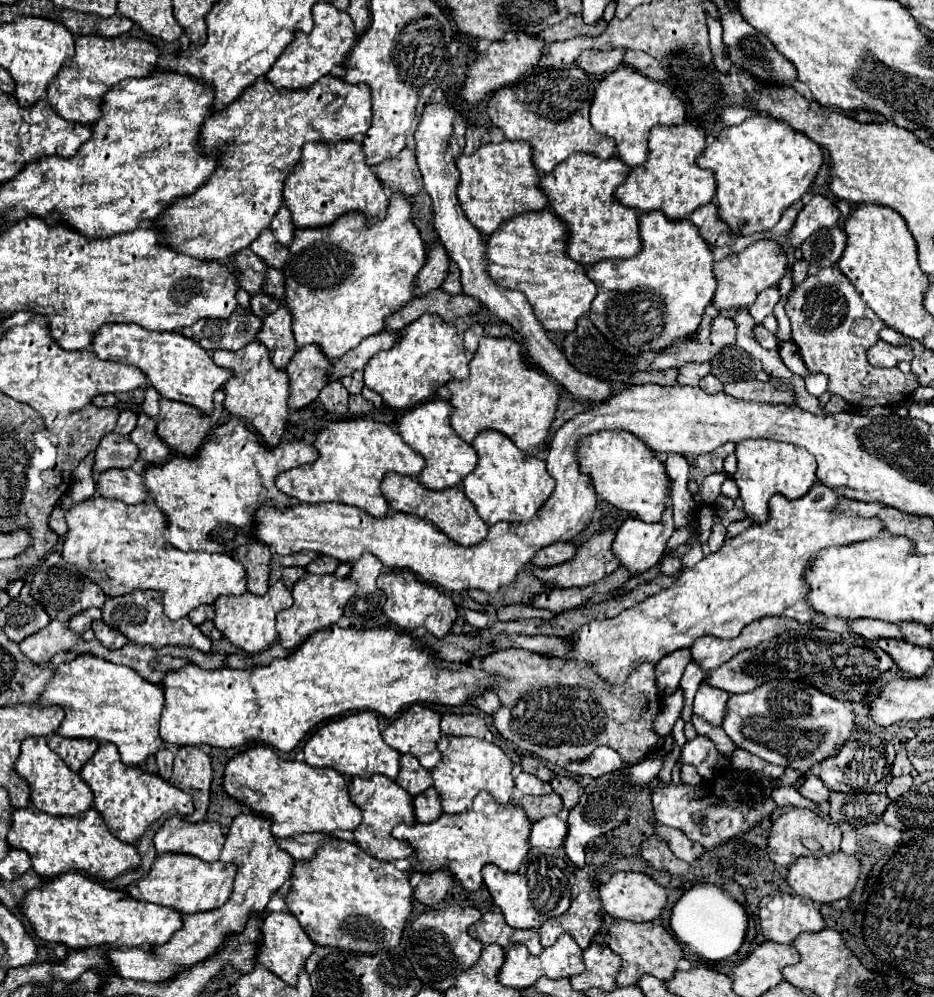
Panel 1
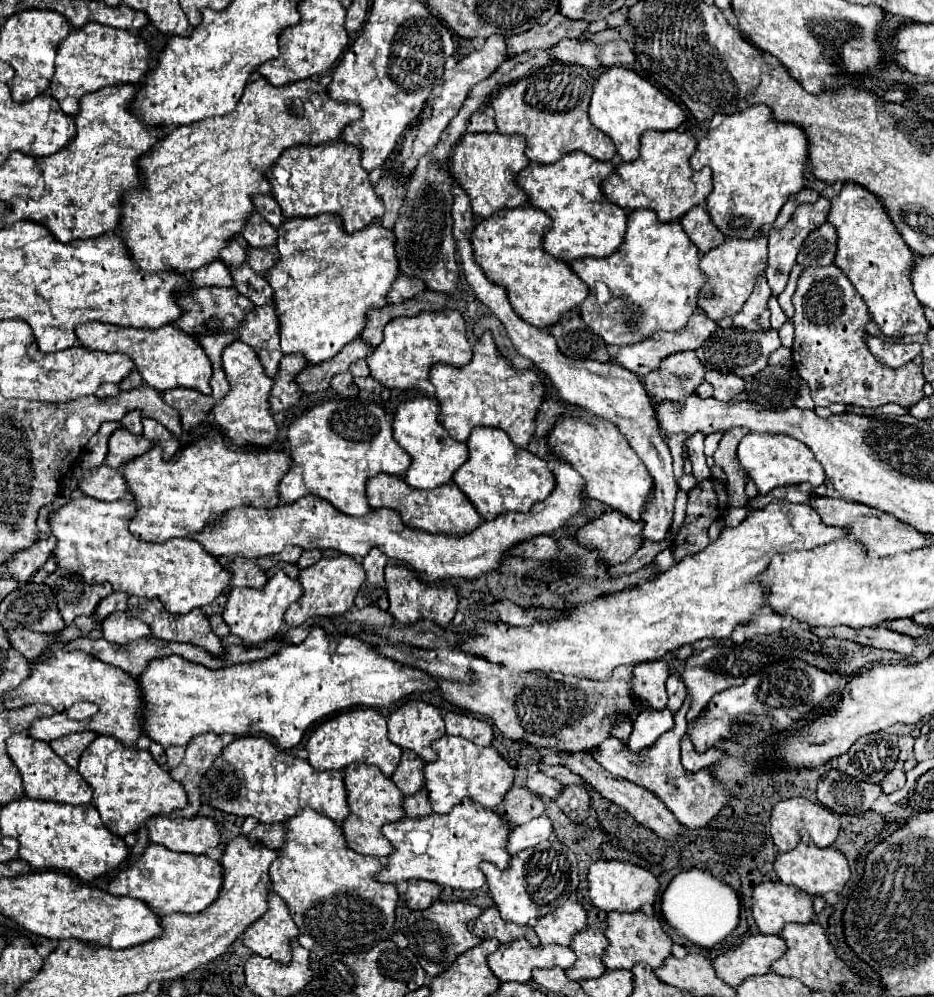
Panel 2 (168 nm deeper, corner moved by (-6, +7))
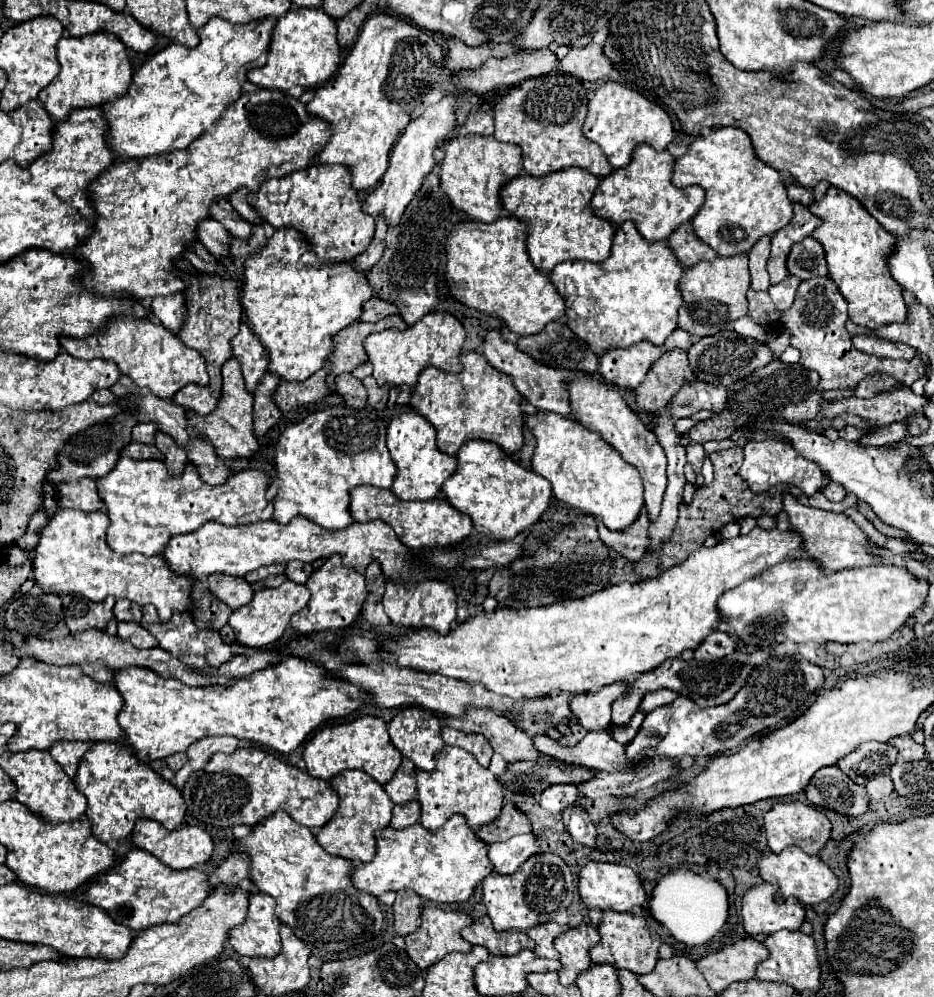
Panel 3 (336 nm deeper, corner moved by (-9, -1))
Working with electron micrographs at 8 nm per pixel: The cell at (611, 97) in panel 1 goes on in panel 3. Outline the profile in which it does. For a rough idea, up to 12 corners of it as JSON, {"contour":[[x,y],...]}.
{"contour":[[617,82],[597,88],[583,134],[613,168],[675,136],[661,106]]}

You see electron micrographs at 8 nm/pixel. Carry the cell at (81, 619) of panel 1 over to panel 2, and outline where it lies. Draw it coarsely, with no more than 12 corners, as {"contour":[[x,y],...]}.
{"contour":[[112,592],[96,608],[104,620],[116,610],[126,610],[126,594]]}

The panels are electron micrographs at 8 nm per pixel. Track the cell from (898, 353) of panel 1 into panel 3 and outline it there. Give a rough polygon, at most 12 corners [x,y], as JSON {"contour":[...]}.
{"contour":[[853,336],[853,346],[879,358],[911,360],[917,352],[879,336]]}

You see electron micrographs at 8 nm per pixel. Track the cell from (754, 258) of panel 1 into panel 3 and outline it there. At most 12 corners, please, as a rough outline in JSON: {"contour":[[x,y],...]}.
{"contour":[[747,254],[697,262],[677,326],[695,338],[747,314]]}

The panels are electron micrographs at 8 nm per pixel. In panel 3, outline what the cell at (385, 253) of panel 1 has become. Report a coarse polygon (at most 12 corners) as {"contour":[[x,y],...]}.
{"contour":[[293,230],[245,260],[245,324],[301,382],[373,288]]}

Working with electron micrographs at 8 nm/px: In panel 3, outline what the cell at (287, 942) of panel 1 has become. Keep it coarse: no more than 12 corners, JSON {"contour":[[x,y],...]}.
{"contour":[[251,890],[243,924],[229,930],[239,956],[275,956],[281,920],[269,894]]}

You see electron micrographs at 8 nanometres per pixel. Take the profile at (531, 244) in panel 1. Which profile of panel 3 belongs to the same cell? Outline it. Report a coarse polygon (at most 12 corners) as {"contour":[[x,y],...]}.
{"contour":[[459,222],[449,294],[519,336],[565,316],[525,224]]}

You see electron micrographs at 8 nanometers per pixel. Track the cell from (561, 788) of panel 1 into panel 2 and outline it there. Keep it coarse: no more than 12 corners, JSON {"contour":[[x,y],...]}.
{"contour":[[566,786],[556,804],[576,824],[588,818],[586,786]]}

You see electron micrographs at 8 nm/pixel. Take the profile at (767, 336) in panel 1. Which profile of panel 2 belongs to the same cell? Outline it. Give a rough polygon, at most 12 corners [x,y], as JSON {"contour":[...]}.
{"contour":[[776,296],[770,298],[772,312],[770,328],[778,330],[786,320],[784,310],[778,306]]}

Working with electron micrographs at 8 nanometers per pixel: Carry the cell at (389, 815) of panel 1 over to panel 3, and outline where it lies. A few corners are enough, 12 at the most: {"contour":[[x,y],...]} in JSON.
{"contour":[[361,770],[329,782],[339,808],[319,846],[353,862],[373,858],[373,834],[393,802]]}

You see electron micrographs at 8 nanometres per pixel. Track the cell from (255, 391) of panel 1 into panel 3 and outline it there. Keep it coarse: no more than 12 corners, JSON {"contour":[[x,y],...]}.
{"contour":[[237,360],[223,364],[223,388],[209,416],[185,412],[187,432],[219,458],[251,456],[253,396]]}

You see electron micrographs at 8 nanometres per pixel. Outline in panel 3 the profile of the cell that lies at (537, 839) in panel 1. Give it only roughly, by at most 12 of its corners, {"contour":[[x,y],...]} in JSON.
{"contour":[[533,834],[489,846],[495,874],[513,874],[535,852]]}

